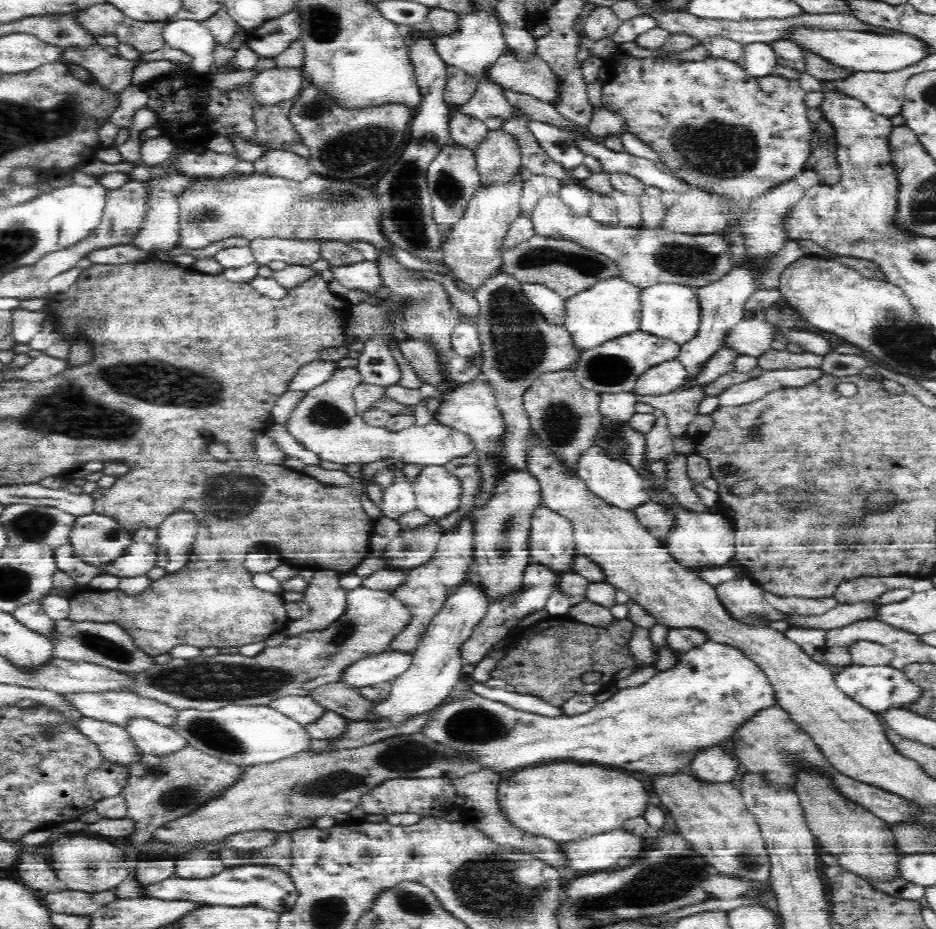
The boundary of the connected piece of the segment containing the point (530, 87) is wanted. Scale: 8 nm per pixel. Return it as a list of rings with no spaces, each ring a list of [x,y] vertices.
[[[505,52],[492,67],[491,80],[508,90],[530,95],[556,108],[561,105],[565,78],[540,59],[526,63]]]

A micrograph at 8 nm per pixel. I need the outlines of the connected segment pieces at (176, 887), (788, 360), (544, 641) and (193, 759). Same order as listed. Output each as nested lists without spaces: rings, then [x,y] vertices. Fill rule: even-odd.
[[[236,864],[234,867],[226,867],[211,877],[182,878],[173,875],[158,882],[138,883],[138,885],[140,885],[140,893],[144,893],[144,896],[160,900],[204,900],[208,905],[254,905],[282,913],[288,912],[299,897],[299,890],[290,873],[272,864]]]
[[[787,348],[785,350],[770,349],[767,355],[760,356],[759,368],[766,372],[784,369],[796,369],[803,367],[819,368],[823,364],[825,356],[814,352],[794,353]]]
[[[626,618],[615,619],[608,628],[588,626],[573,620],[560,622],[558,630],[546,628],[544,634],[530,634],[526,630],[526,634],[509,648],[510,657],[490,672],[490,678],[502,678],[516,689],[515,692],[542,697],[550,705],[561,708],[575,694],[598,693],[613,683],[616,672],[637,666],[635,653],[631,651],[634,626],[631,619]],[[592,671],[600,678],[588,684],[582,676]]]
[[[190,745],[179,755],[163,759],[142,755],[142,763],[134,764],[128,772],[127,782],[120,793],[127,802],[127,816],[138,823],[136,834],[130,837],[134,847],[148,843],[155,831],[166,823],[192,816],[213,800],[222,799],[248,774],[244,767],[207,756]]]

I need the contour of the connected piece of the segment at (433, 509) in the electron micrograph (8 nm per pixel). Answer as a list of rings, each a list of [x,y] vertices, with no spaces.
[[[445,465],[424,467],[415,479],[412,487],[417,498],[417,510],[432,520],[438,521],[448,518],[460,510],[463,484],[461,478],[448,470]]]

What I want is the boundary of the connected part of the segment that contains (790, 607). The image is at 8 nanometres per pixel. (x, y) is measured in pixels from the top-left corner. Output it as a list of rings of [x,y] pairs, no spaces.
[[[765,592],[765,599],[780,612],[796,612],[800,614],[824,614],[840,604],[836,597],[804,598],[797,596],[776,596]]]

